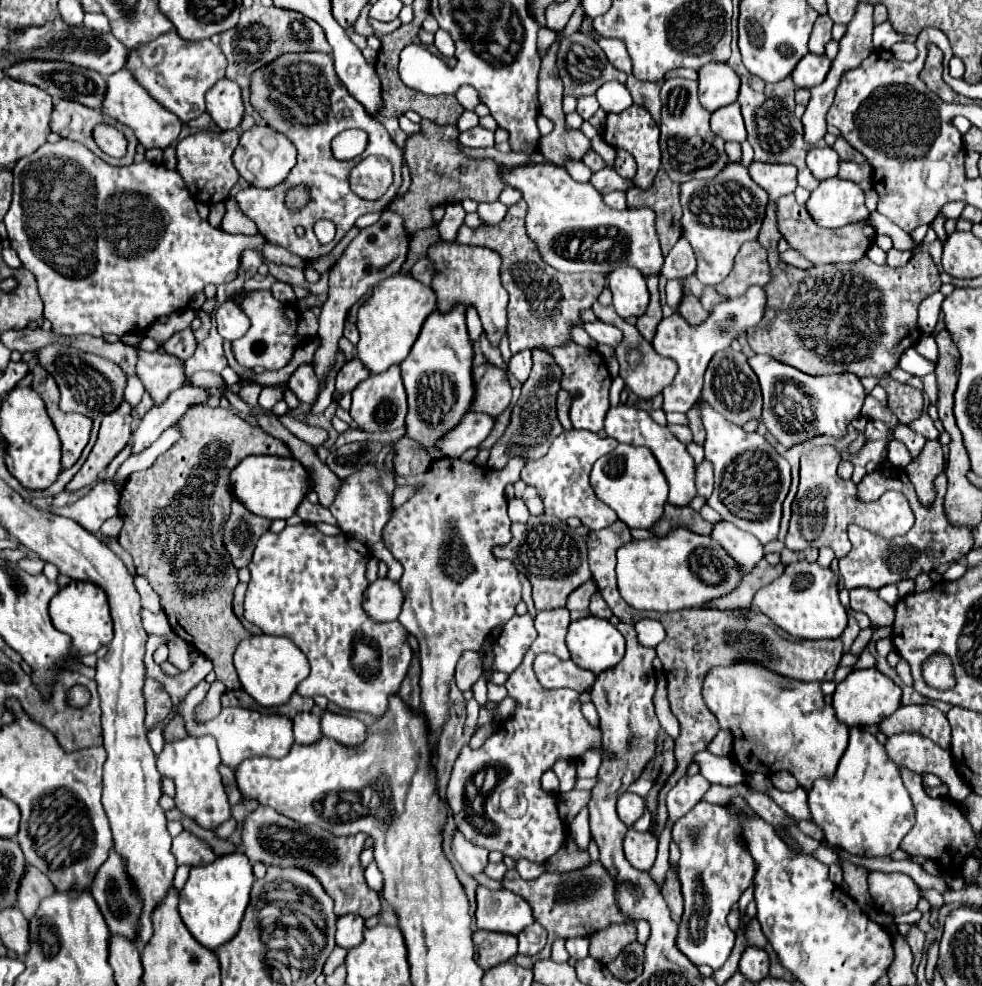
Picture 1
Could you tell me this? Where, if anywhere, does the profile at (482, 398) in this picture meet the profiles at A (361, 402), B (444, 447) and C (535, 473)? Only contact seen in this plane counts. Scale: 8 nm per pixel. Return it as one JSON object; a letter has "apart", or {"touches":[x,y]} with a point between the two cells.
{"A":"apart","B":{"touches":[482,412]},"C":"apart"}

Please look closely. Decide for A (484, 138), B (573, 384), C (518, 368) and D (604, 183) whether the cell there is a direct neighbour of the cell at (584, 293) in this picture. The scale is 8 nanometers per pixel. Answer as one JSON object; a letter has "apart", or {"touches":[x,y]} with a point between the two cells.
{"A":"apart","B":{"touches":[552,346]},"C":{"touches":[522,350]},"D":"apart"}

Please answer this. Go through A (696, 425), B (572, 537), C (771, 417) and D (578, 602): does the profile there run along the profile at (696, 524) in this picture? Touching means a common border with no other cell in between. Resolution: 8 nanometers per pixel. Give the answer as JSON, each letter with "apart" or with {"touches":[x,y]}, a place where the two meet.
{"A":"apart","B":"apart","C":"apart","D":"apart"}

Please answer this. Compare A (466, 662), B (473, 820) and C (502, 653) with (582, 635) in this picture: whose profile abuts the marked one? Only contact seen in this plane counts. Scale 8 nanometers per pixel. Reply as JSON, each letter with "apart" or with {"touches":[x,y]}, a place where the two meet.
{"A":"apart","B":{"touches":[566,642]},"C":"apart"}

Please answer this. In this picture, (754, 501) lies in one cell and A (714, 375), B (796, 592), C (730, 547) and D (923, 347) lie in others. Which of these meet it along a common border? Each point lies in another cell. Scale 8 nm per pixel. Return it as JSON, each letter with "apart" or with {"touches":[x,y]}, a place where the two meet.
{"A":{"touches":[719,412]},"B":"apart","C":{"touches":[743,530]},"D":"apart"}

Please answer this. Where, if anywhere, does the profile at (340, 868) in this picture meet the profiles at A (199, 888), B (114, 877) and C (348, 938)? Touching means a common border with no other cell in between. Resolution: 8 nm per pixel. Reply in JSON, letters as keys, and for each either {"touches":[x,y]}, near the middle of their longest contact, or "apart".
{"A":{"touches":[246,856]},"B":"apart","C":{"touches":[354,913]}}

